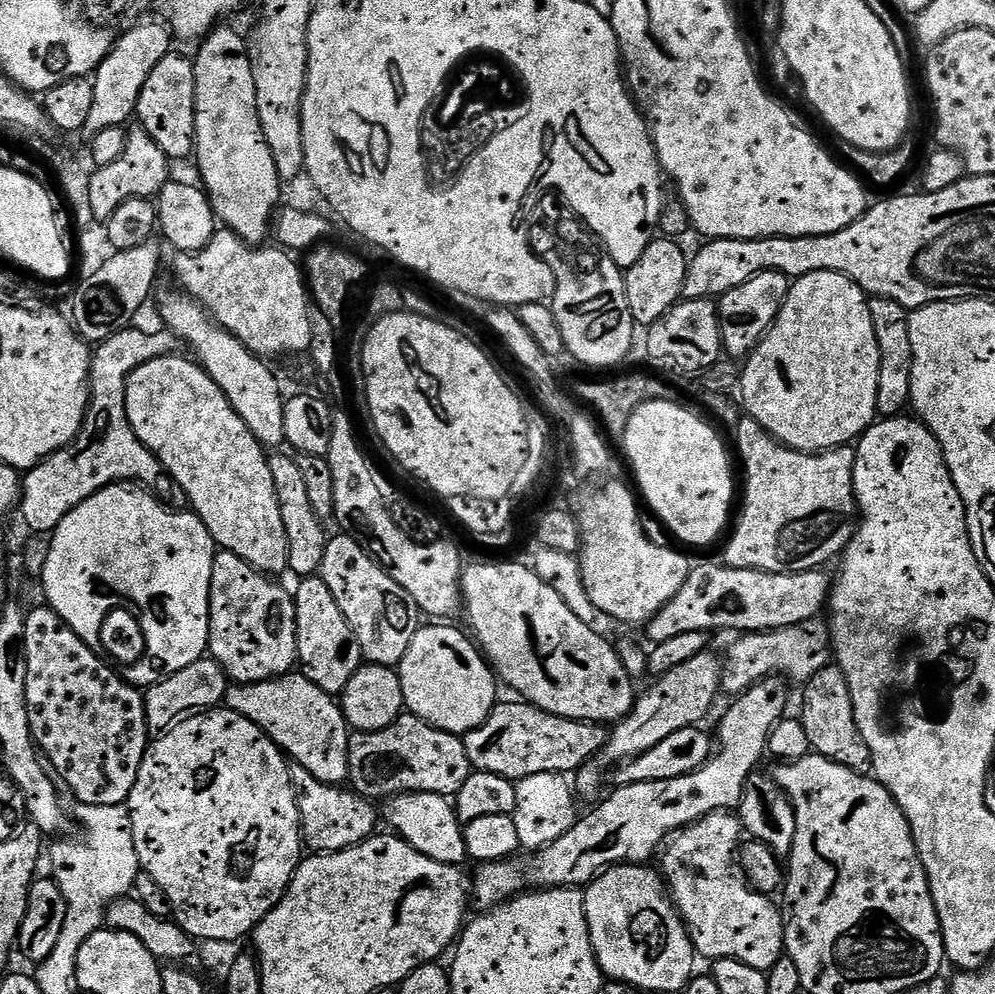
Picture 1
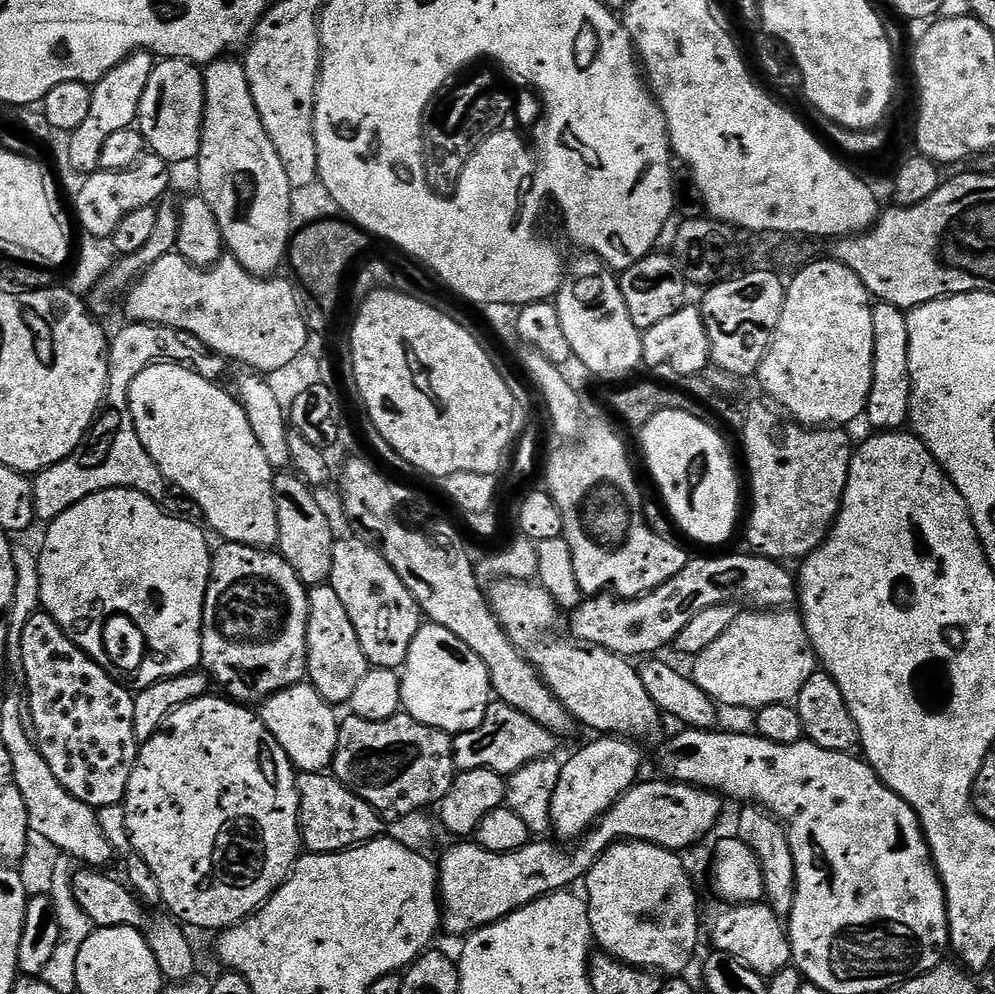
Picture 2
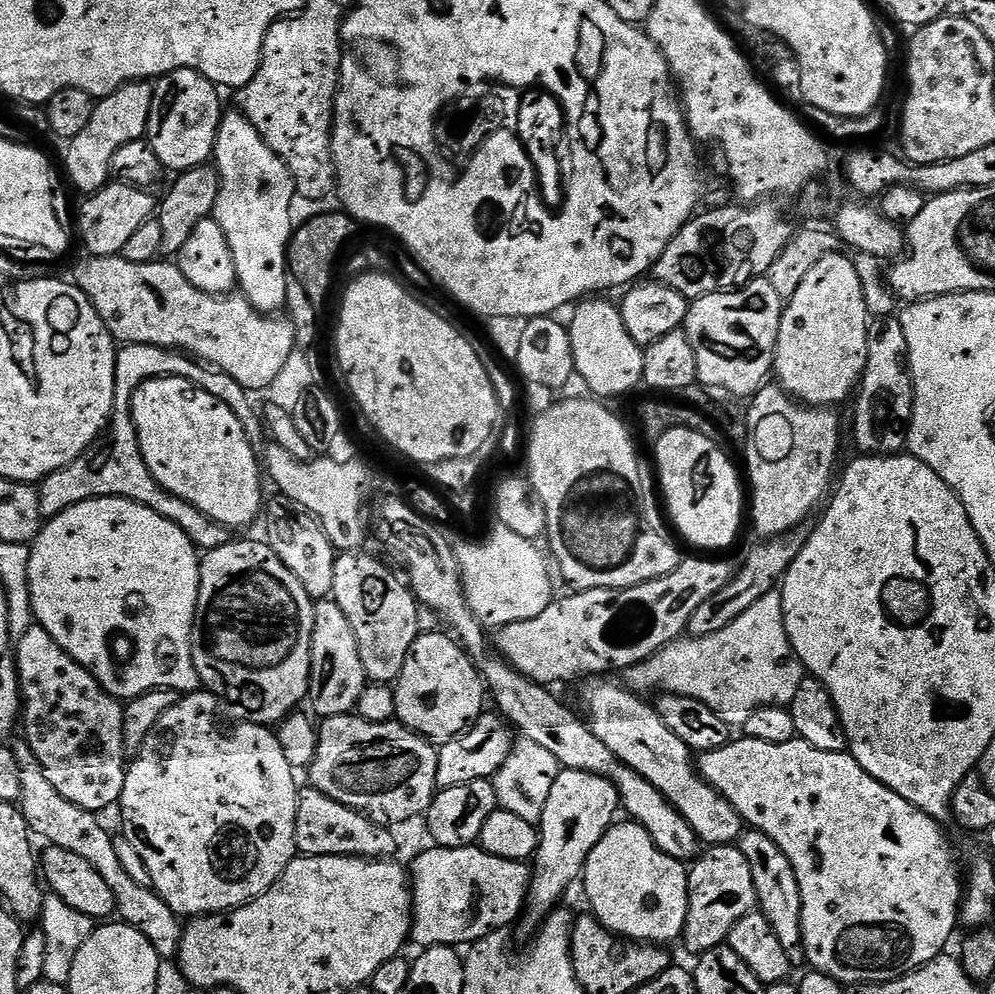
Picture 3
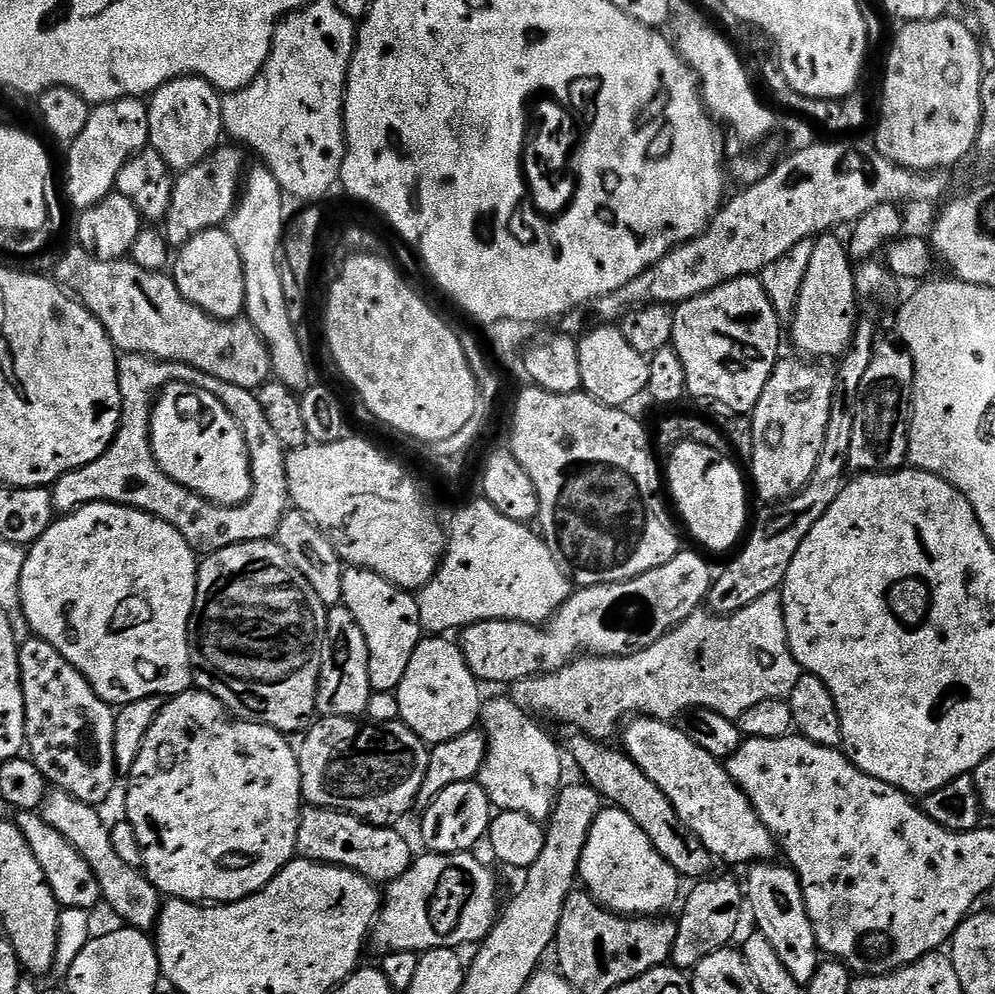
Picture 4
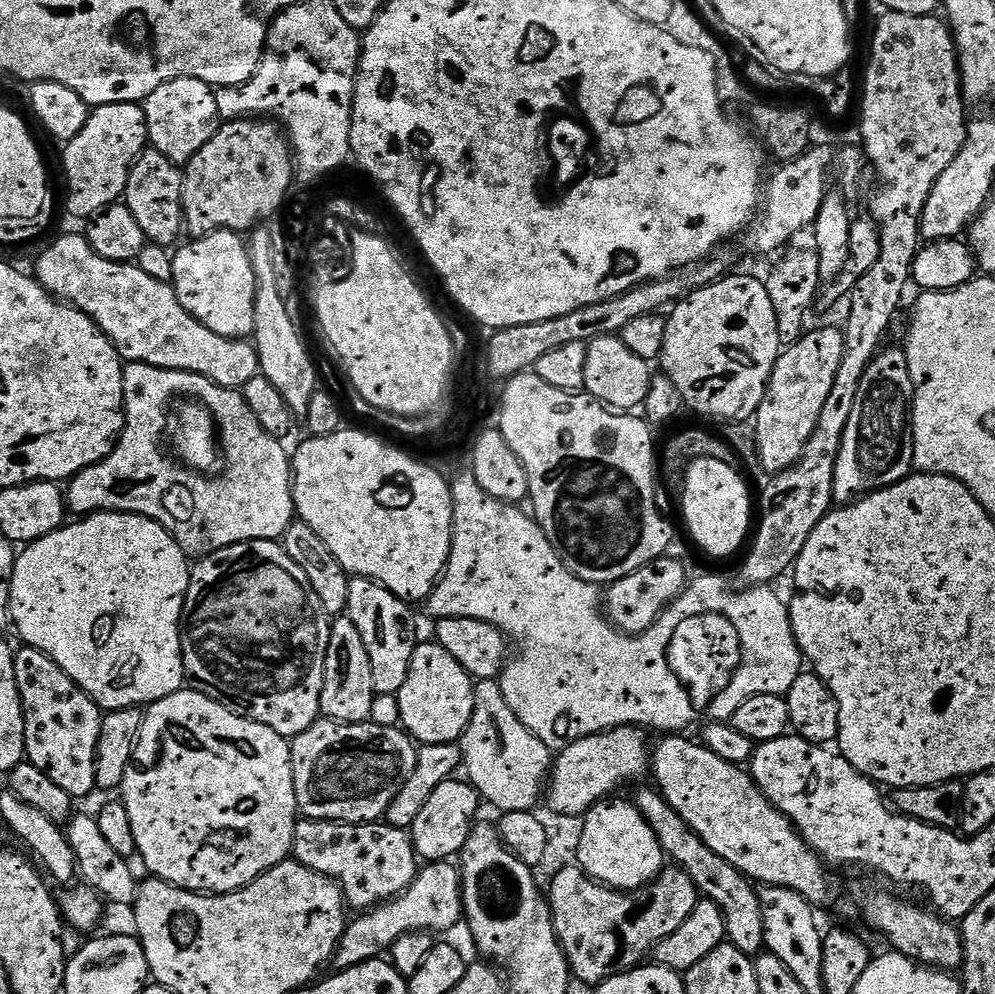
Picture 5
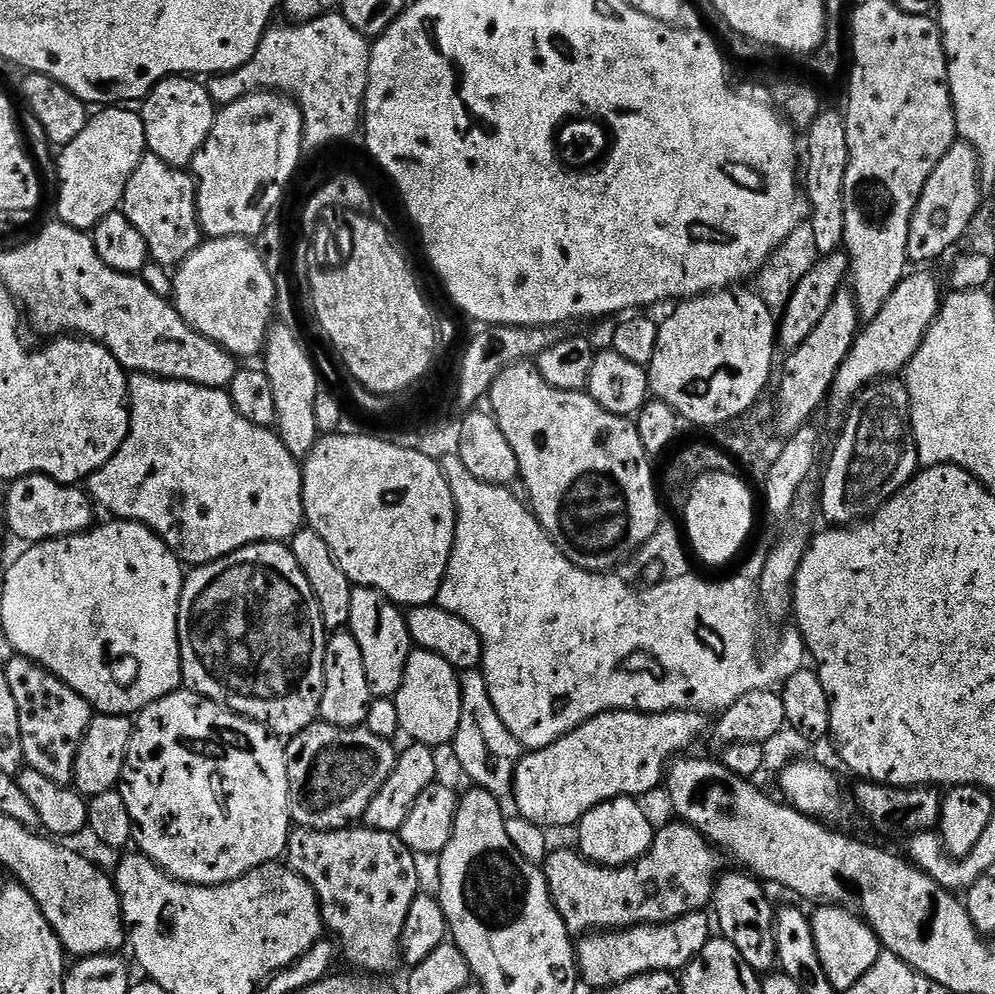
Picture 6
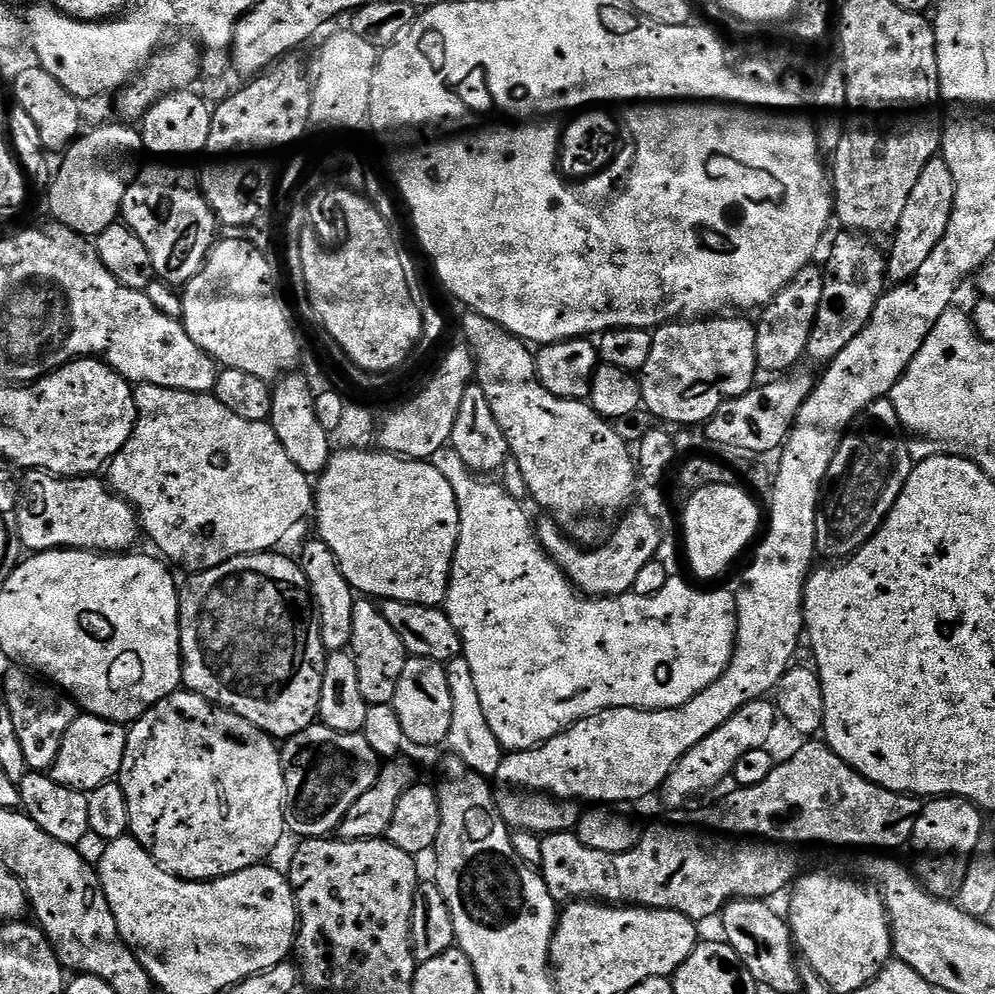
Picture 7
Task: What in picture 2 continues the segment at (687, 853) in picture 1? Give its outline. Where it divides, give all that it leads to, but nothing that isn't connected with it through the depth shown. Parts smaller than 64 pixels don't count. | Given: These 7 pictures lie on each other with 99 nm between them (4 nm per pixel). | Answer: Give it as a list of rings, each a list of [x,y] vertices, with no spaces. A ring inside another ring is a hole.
[[[767,903],[741,904],[725,909],[725,912],[718,913],[712,920],[711,947],[715,951],[733,956],[735,960],[765,978],[778,974],[778,970],[792,964],[792,947],[788,941],[785,921]]]

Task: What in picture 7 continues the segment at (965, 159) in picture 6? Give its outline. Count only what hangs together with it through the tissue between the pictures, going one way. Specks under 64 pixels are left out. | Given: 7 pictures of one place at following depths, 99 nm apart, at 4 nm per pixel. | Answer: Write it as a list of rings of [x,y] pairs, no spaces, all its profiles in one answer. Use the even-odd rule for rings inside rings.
[[[943,158],[926,162],[910,199],[906,202],[906,211],[902,214],[902,222],[898,222],[891,237],[892,249],[886,252],[886,276],[893,285],[904,284],[922,267],[922,262],[934,254],[934,246],[942,242],[942,234],[946,234],[946,226],[950,226],[950,216],[954,210],[956,183],[954,174],[950,174],[950,166],[946,166]]]

